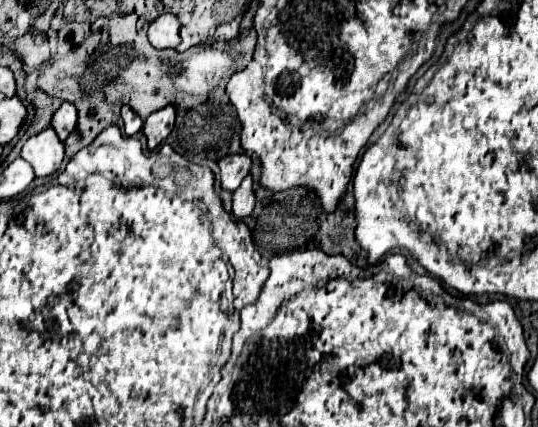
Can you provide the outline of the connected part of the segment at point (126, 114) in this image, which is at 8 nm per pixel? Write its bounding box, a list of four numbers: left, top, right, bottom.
[121,106,143,136]

